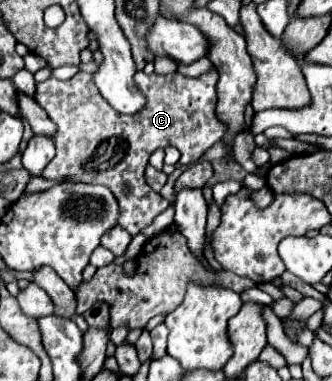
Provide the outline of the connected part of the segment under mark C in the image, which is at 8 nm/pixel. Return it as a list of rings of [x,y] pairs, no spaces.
[[[209,71],[201,77],[185,77],[181,73],[169,73],[169,75],[159,75],[159,73],[135,73],[135,83],[141,89],[141,93],[147,99],[147,105],[137,111],[135,115],[121,115],[117,113],[103,95],[99,95],[99,89],[91,83],[89,73],[77,73],[75,77],[67,81],[59,79],[47,79],[43,83],[37,83],[35,87],[35,101],[47,111],[49,119],[57,125],[57,131],[53,135],[53,141],[57,145],[57,155],[49,161],[49,165],[43,169],[45,179],[61,179],[69,177],[73,181],[83,181],[83,183],[101,183],[107,185],[113,195],[119,199],[119,207],[123,207],[123,215],[119,217],[119,225],[127,229],[133,237],[141,233],[151,221],[163,213],[169,207],[169,201],[160,194],[154,192],[143,177],[145,165],[151,157],[151,153],[159,147],[177,147],[181,151],[181,163],[195,163],[201,159],[201,155],[217,143],[227,127],[223,121],[217,117],[217,81],[219,75],[215,71]]]

